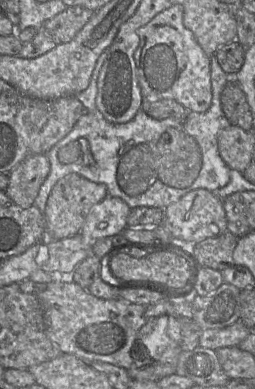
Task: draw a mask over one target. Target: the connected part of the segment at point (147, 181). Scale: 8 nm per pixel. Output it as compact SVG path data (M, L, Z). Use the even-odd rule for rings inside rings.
M109 48L99 56L88 87L75 95L84 105L83 115L75 123L71 131L45 153L50 162L50 172L41 185L33 205L43 213L53 186L59 179L69 173L77 173L92 182L105 184L108 195L121 198L130 208L148 206L164 209L191 190L204 188L210 191L217 191L219 188L224 187L230 180L230 168L219 154L217 137L222 130L231 125L222 110L220 99L222 89L229 80L229 75L223 71L217 59L214 56L210 56L212 101L207 111L191 111L185 120L176 120L174 118L158 120L150 117L140 109L129 122L115 124L107 121L96 105L97 80L108 55ZM79 138L87 140L89 151L95 161L93 166L89 165L89 157L87 155L89 153L85 154L84 149L79 144L76 147L79 148L80 154L76 161L62 163L59 160L59 150Z

